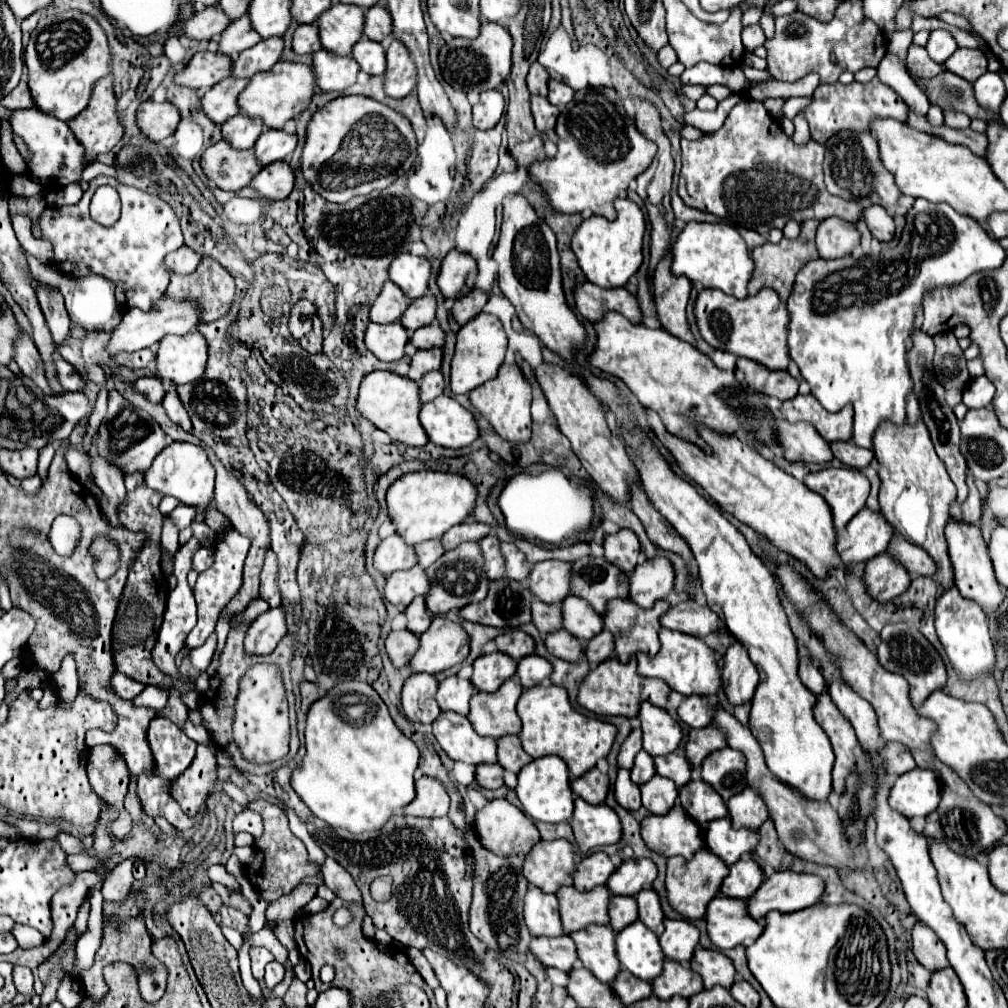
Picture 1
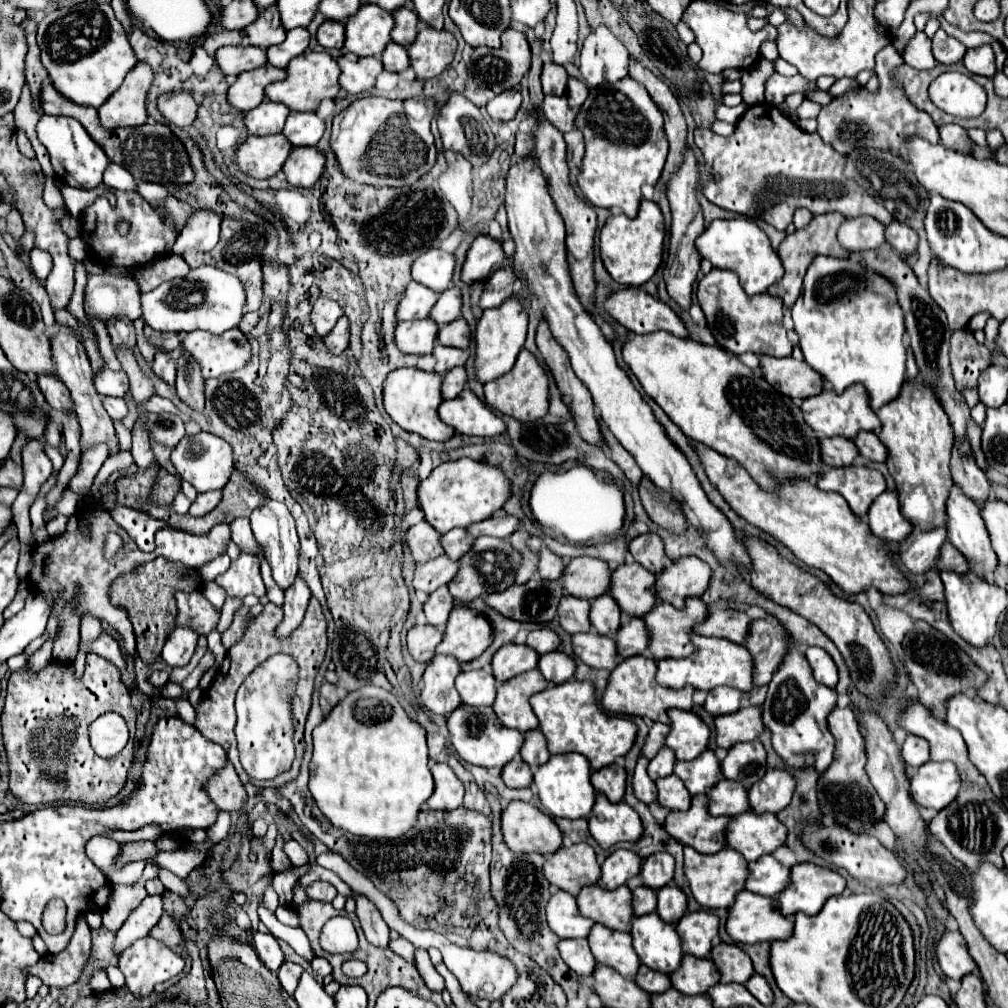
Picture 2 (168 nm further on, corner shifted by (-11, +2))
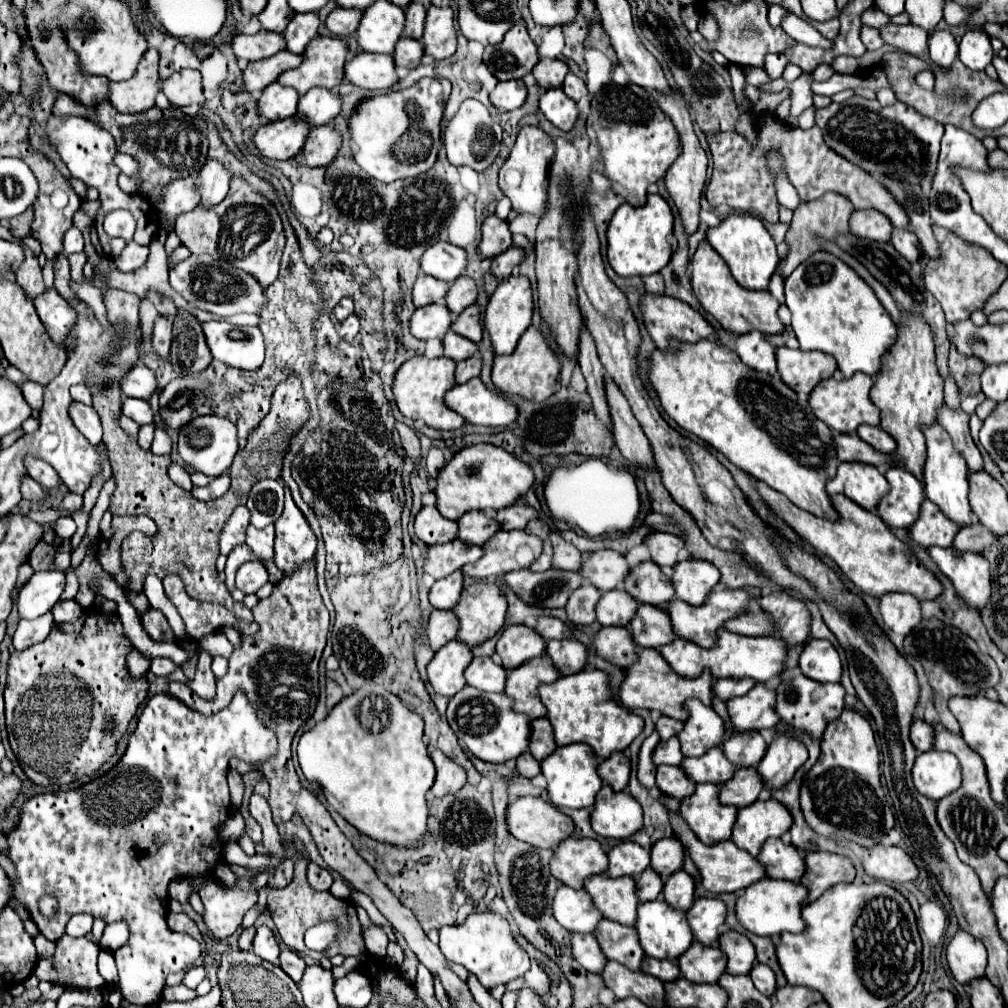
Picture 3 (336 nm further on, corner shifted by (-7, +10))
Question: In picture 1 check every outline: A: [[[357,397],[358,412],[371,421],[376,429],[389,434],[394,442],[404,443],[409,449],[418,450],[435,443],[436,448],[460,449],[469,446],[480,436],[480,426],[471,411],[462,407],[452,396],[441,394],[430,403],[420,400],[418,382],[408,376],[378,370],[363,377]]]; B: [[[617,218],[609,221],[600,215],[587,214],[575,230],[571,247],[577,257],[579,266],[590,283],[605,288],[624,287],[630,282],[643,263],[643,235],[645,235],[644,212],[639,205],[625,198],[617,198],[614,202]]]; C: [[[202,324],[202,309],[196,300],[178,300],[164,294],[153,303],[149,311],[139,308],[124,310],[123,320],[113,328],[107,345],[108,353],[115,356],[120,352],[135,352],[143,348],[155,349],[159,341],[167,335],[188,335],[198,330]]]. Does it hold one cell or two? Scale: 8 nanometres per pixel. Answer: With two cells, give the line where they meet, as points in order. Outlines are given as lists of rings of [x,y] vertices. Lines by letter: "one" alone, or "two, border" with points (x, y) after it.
A: two, border (422, 404), (418, 413), (418, 421), (428, 437), (429, 443)
B: one
C: one

